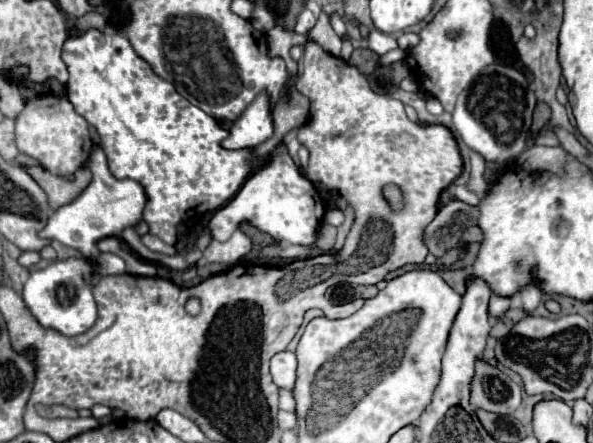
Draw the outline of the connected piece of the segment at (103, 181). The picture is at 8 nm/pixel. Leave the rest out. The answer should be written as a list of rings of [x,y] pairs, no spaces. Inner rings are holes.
[[[95,146],[89,156],[89,168],[93,172],[93,180],[87,186],[87,190],[83,190],[83,194],[75,202],[55,210],[39,236],[49,238],[49,240],[59,240],[65,246],[77,248],[85,258],[95,260],[99,254],[97,242],[101,238],[119,236],[125,228],[133,228],[143,220],[143,208],[147,204],[147,194],[143,186],[135,180],[113,178],[111,172],[107,170],[107,160],[99,146]]]

